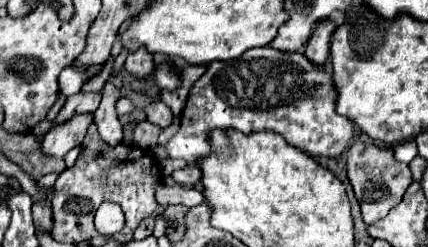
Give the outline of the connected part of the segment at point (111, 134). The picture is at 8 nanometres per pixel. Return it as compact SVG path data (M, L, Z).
M106 83L104 87L104 95L102 95L102 103L100 107L96 109L94 113L94 123L98 127L98 133L100 133L100 139L104 143L108 143L110 147L116 147L122 143L122 123L118 121L118 115L116 115L116 101L120 97L120 91L112 85L112 83Z

